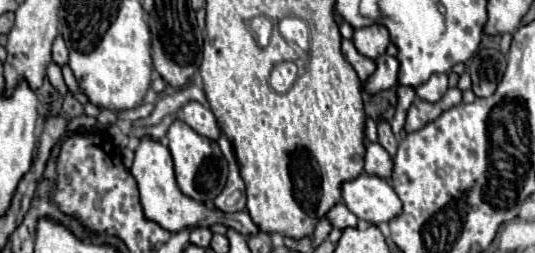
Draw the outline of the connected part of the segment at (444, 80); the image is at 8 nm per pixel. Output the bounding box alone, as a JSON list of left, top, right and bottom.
[414,74,448,102]

